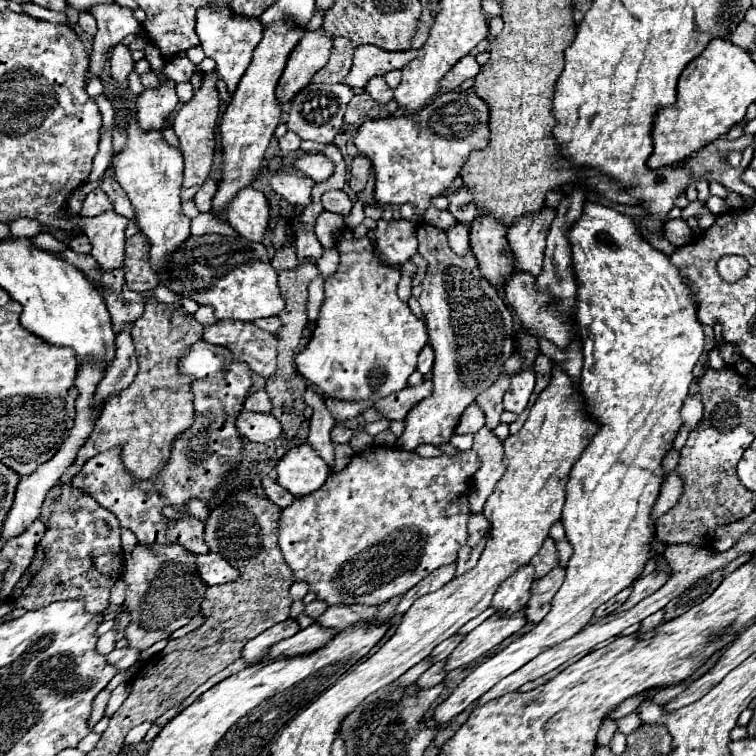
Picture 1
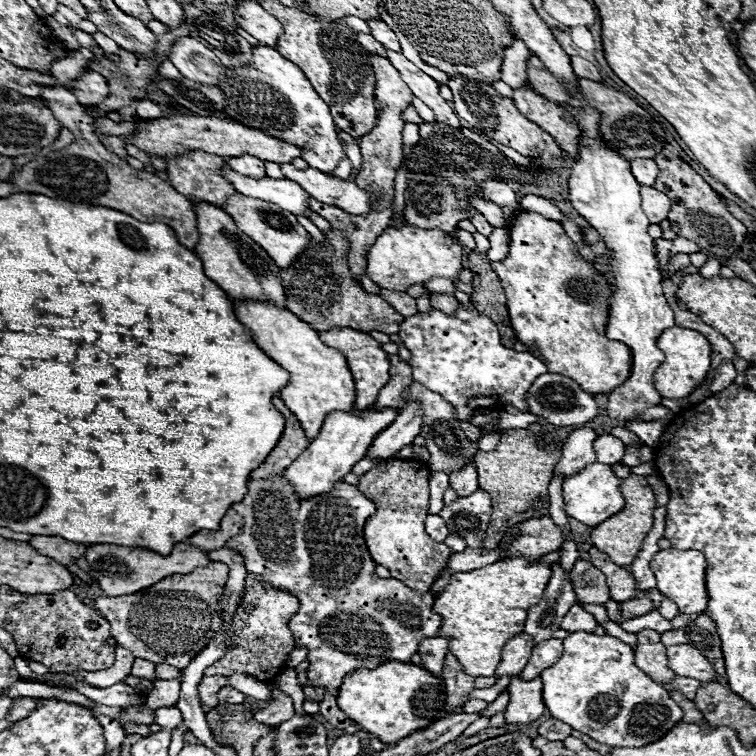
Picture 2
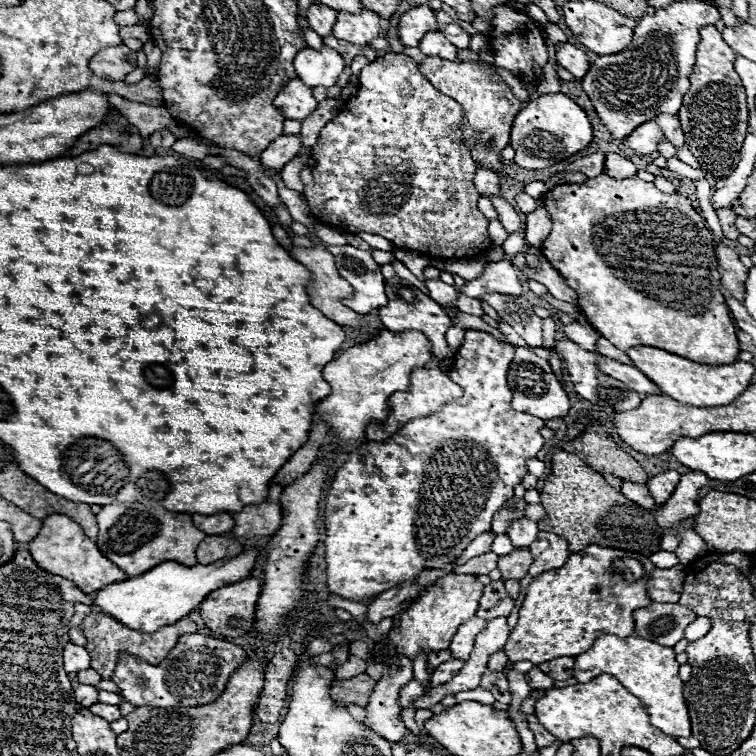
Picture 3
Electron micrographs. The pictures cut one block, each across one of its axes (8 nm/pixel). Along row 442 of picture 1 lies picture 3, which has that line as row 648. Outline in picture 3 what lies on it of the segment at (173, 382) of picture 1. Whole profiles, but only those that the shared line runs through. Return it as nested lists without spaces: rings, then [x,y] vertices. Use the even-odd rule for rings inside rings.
[[[92,610],[82,622],[82,630],[86,634],[86,650],[88,650],[90,660],[92,660],[90,666],[104,680],[110,680],[110,674],[114,672],[114,666],[116,666],[116,660],[118,660],[120,652],[128,652],[128,654],[138,656],[138,658],[142,658],[146,662],[152,662],[152,664],[160,664],[168,656],[168,652],[176,646],[176,642],[182,634],[196,632],[196,622],[192,622],[190,618],[182,618],[172,626],[164,626],[164,628],[158,628],[156,632],[152,632],[152,634],[144,634],[144,632],[138,632],[138,630],[130,630],[128,626],[120,624],[118,620],[112,620],[112,616],[108,616],[100,610]]]

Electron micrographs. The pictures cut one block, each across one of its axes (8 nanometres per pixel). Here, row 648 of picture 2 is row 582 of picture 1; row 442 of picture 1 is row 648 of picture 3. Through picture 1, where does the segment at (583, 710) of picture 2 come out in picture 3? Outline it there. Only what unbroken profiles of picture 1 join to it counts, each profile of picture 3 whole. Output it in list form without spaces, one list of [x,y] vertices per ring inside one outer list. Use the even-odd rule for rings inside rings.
[[[604,634],[596,638],[596,642],[574,662],[574,678],[578,682],[590,682],[600,674],[614,676],[628,692],[636,694],[646,704],[650,722],[670,736],[690,736],[690,718],[688,708],[682,696],[684,682],[678,678],[678,662],[674,658],[672,648],[664,648],[652,640],[644,640],[638,636],[618,638],[612,634]]]

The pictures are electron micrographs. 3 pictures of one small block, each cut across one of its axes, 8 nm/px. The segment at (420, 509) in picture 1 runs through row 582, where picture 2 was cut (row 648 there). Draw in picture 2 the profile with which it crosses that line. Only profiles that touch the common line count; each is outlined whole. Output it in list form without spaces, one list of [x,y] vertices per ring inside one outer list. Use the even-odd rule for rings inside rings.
[[[274,474],[262,480],[248,482],[248,494],[242,502],[232,504],[240,512],[244,526],[242,534],[228,540],[228,546],[238,550],[244,558],[244,566],[250,574],[260,574],[264,582],[278,590],[290,592],[300,600],[300,612],[296,612],[288,626],[294,634],[294,642],[308,648],[308,680],[314,686],[338,688],[348,672],[358,668],[376,668],[382,662],[398,660],[410,662],[410,656],[418,652],[422,638],[436,636],[440,628],[440,616],[432,612],[432,592],[416,592],[392,578],[378,578],[374,574],[374,560],[368,556],[362,528],[374,504],[352,484],[334,484],[326,494],[314,498],[298,498],[294,488],[282,474]]]

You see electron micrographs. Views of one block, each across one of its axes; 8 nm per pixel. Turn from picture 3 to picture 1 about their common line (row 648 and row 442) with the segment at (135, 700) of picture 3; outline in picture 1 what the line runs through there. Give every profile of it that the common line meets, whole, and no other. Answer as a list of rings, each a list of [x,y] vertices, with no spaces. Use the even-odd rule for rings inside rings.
[[[196,342],[196,346],[192,346],[192,350],[180,360],[180,372],[188,374],[192,378],[194,422],[190,428],[186,428],[182,434],[178,434],[176,440],[172,442],[170,458],[166,460],[160,474],[146,482],[132,478],[132,474],[122,464],[122,458],[120,458],[122,448],[116,446],[116,448],[110,448],[106,452],[100,452],[98,456],[90,458],[90,462],[86,462],[80,470],[80,474],[76,474],[76,478],[72,480],[72,486],[84,494],[96,498],[96,502],[100,506],[114,512],[120,526],[128,528],[138,538],[138,544],[150,546],[154,542],[160,542],[160,544],[172,542],[172,544],[184,546],[186,550],[192,550],[192,554],[206,554],[206,552],[210,552],[210,548],[204,542],[206,522],[202,522],[194,516],[188,516],[188,514],[184,514],[182,518],[164,518],[160,514],[162,514],[164,506],[174,506],[180,512],[192,498],[198,498],[208,506],[210,498],[214,498],[214,494],[216,494],[216,486],[220,486],[224,482],[224,476],[232,468],[238,468],[242,464],[242,438],[236,430],[236,418],[242,412],[242,404],[252,386],[252,372],[248,370],[248,366],[244,366],[244,362],[234,360],[232,352],[228,348],[220,348],[220,346],[214,346],[208,342]]]

